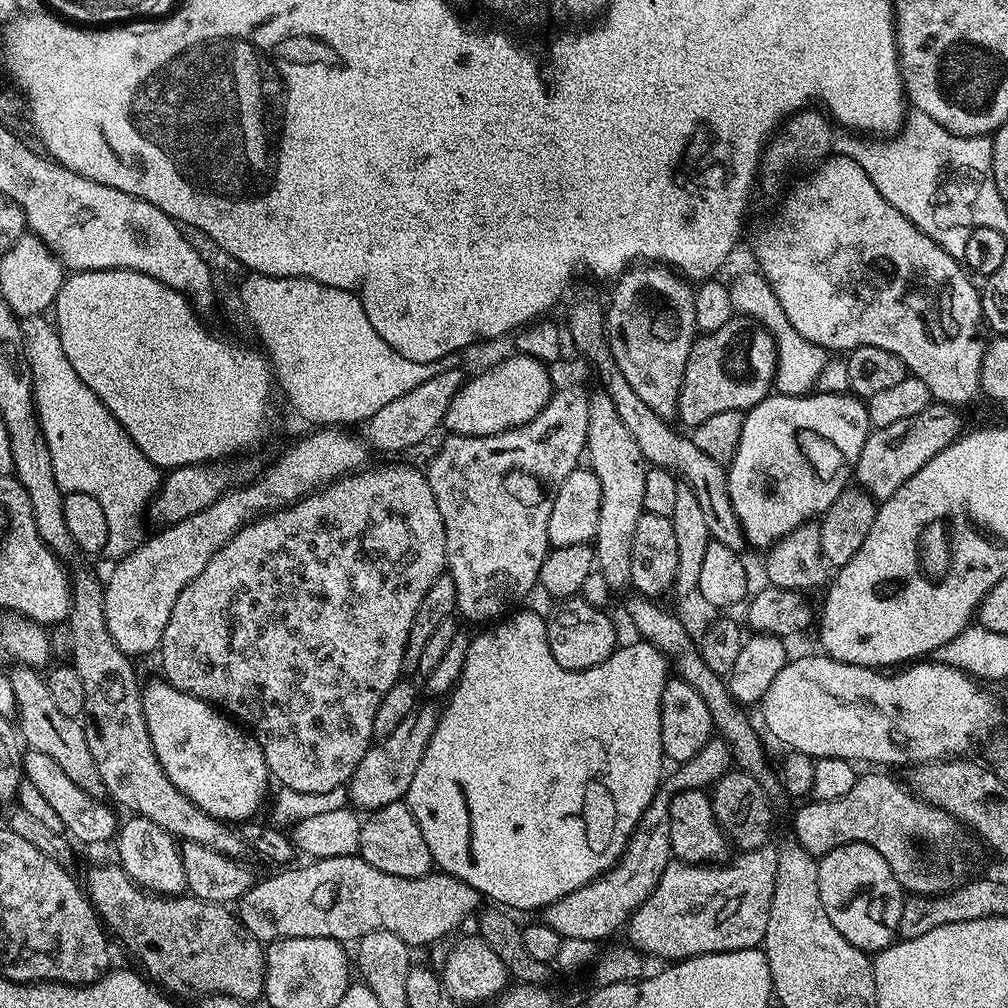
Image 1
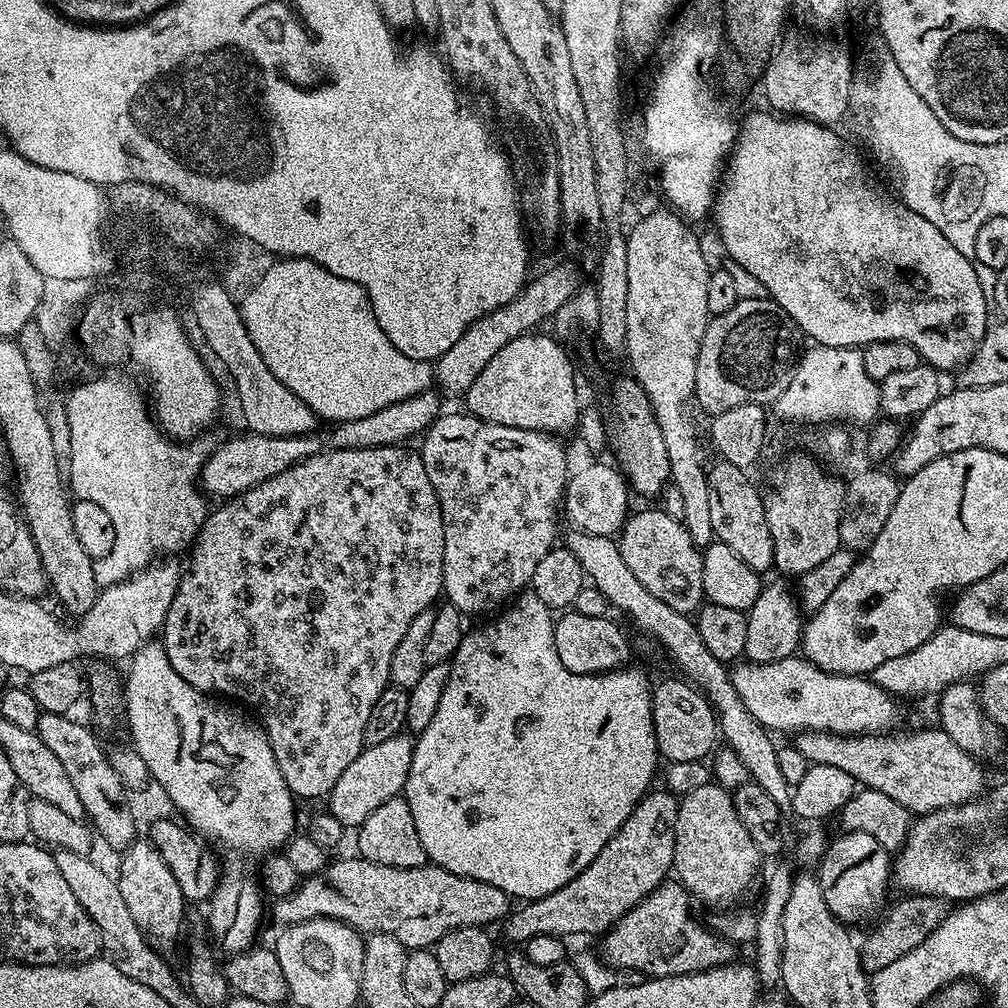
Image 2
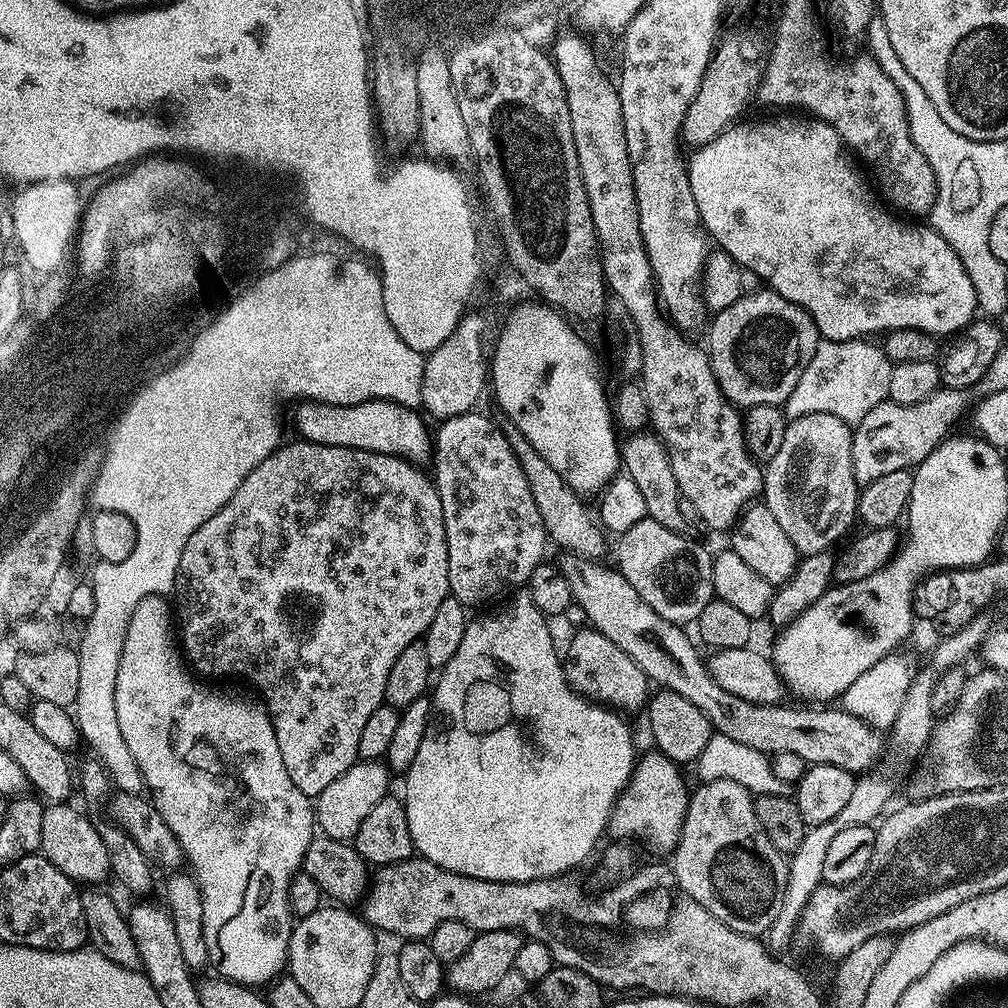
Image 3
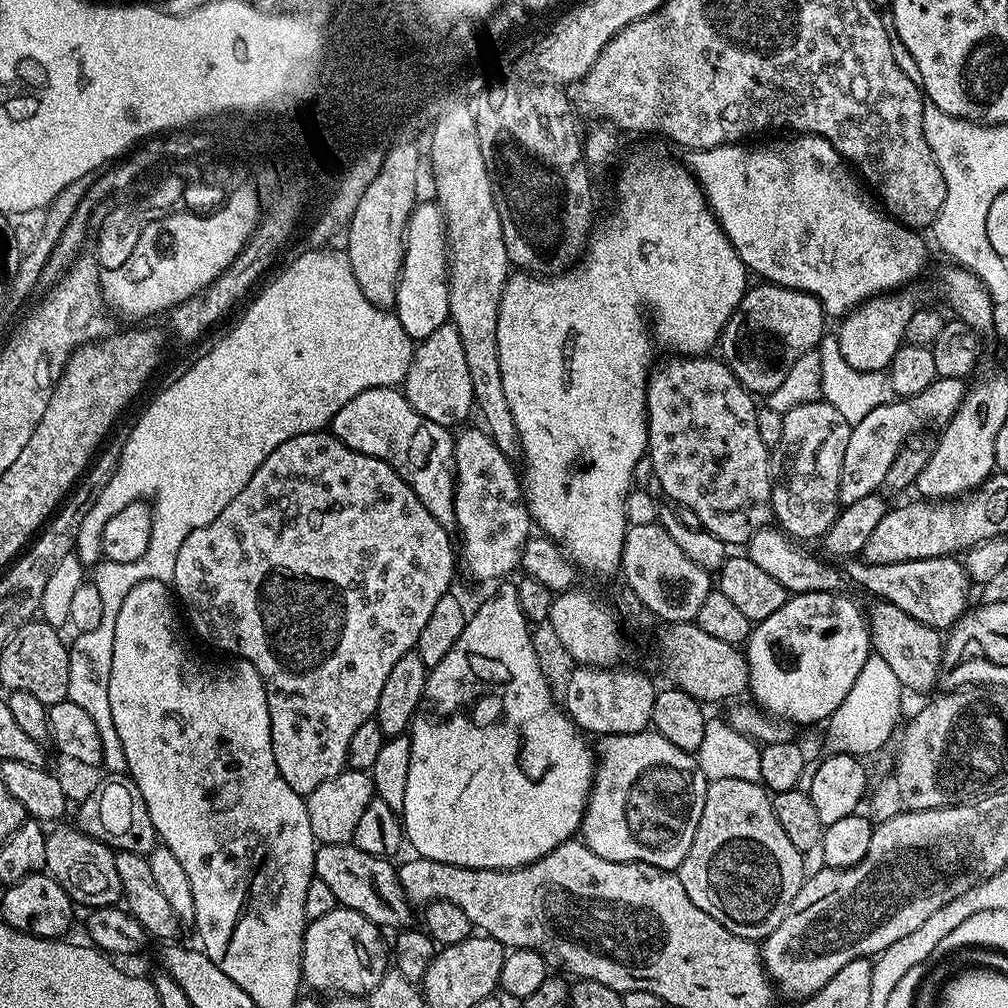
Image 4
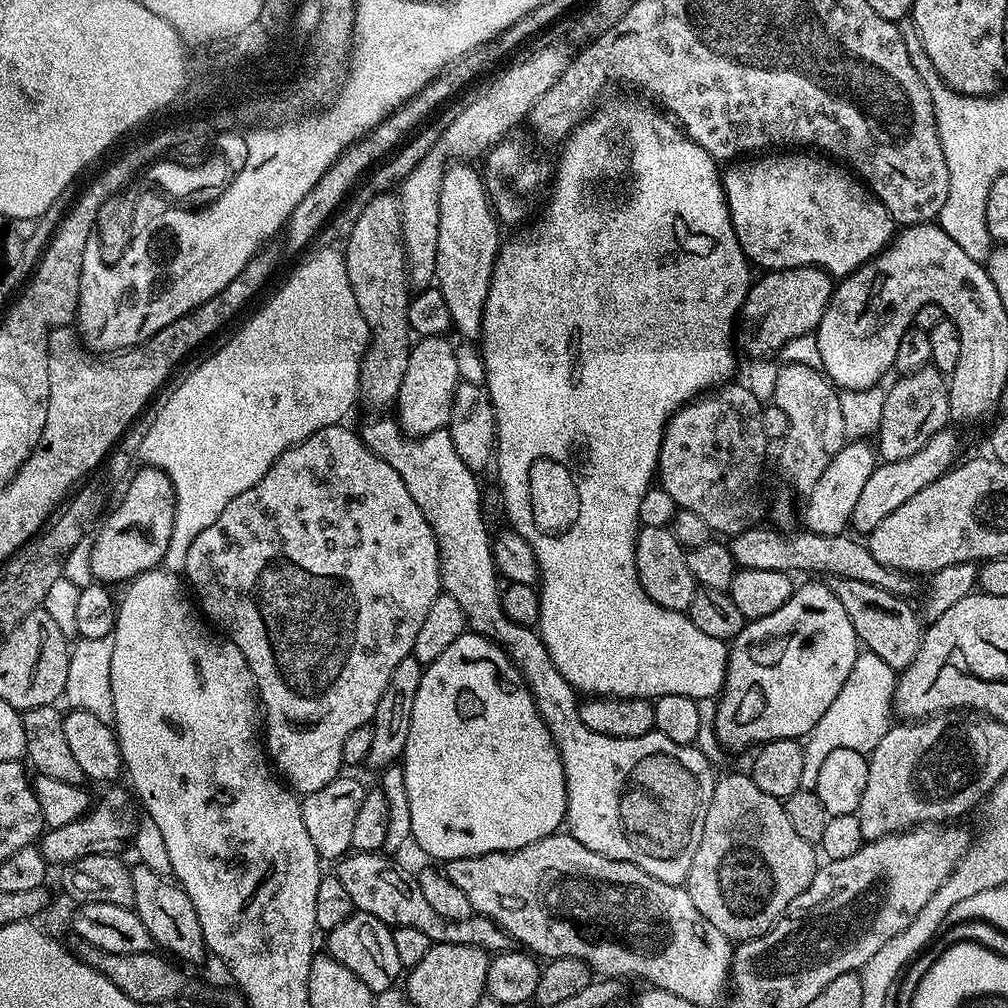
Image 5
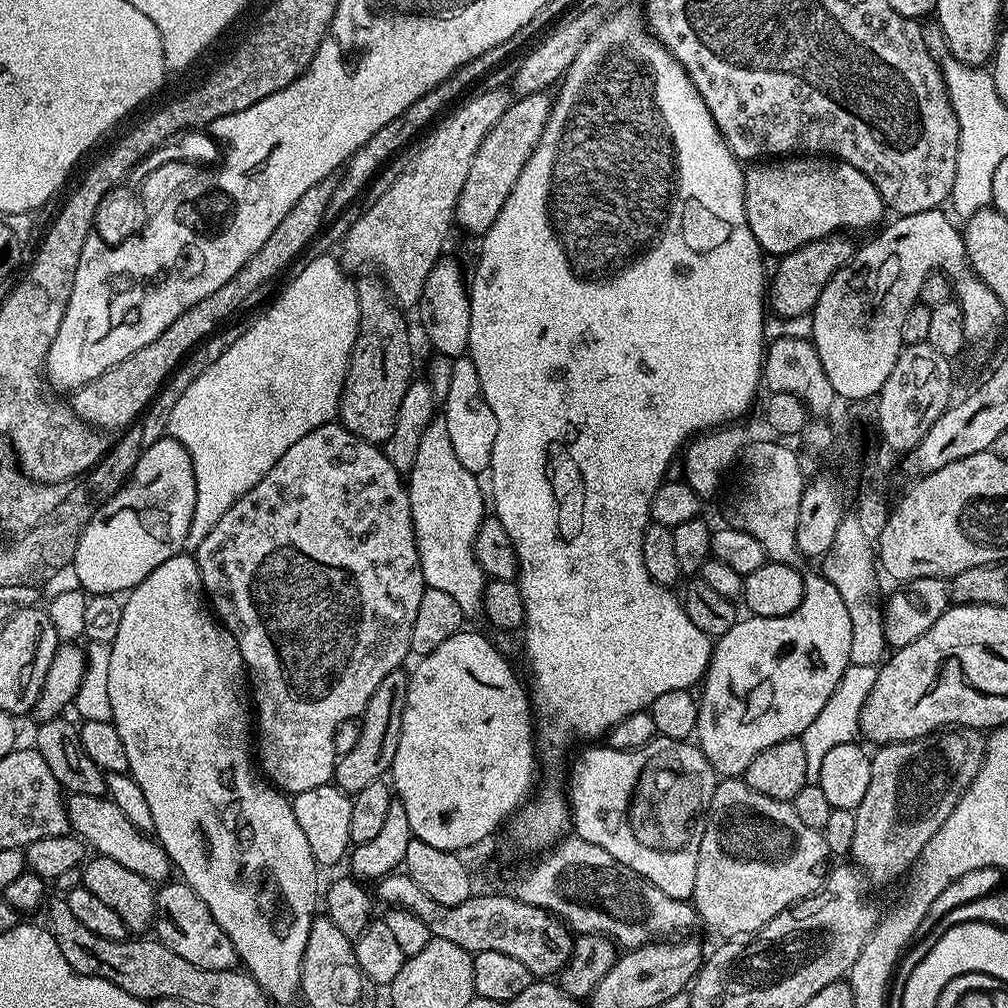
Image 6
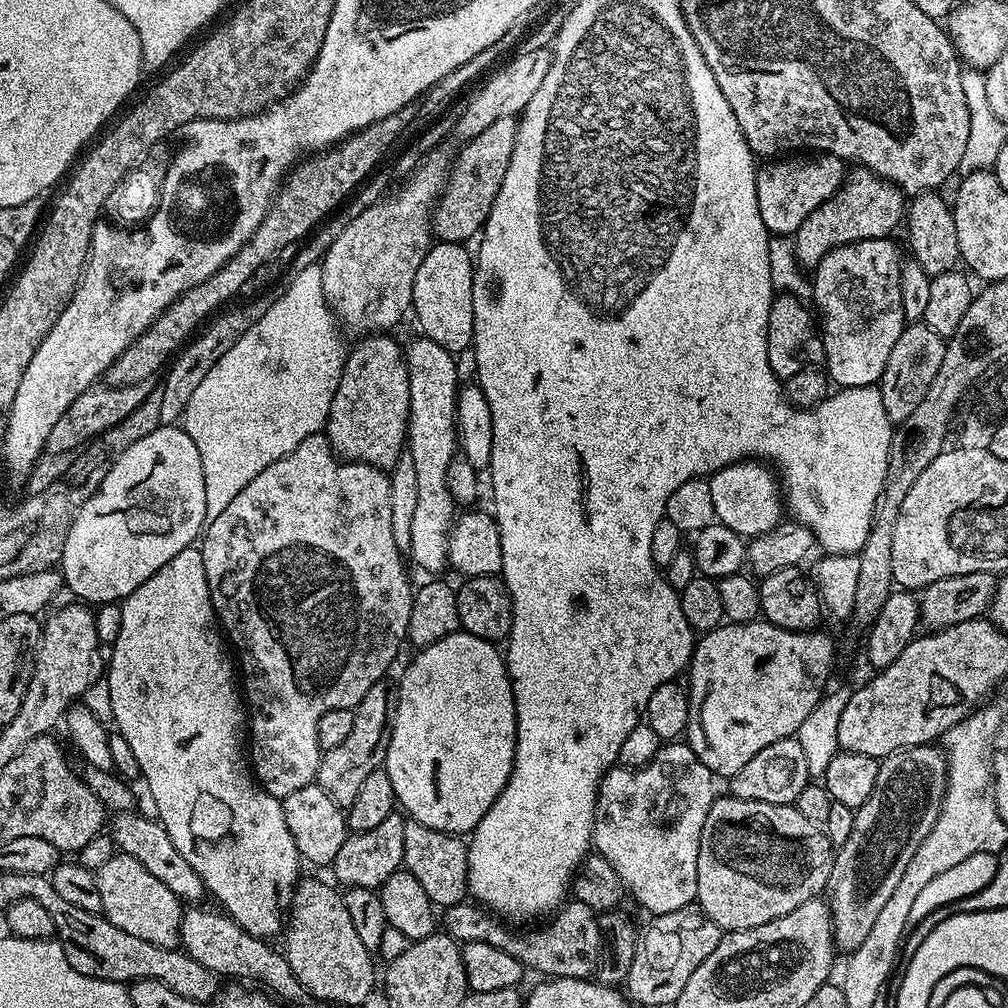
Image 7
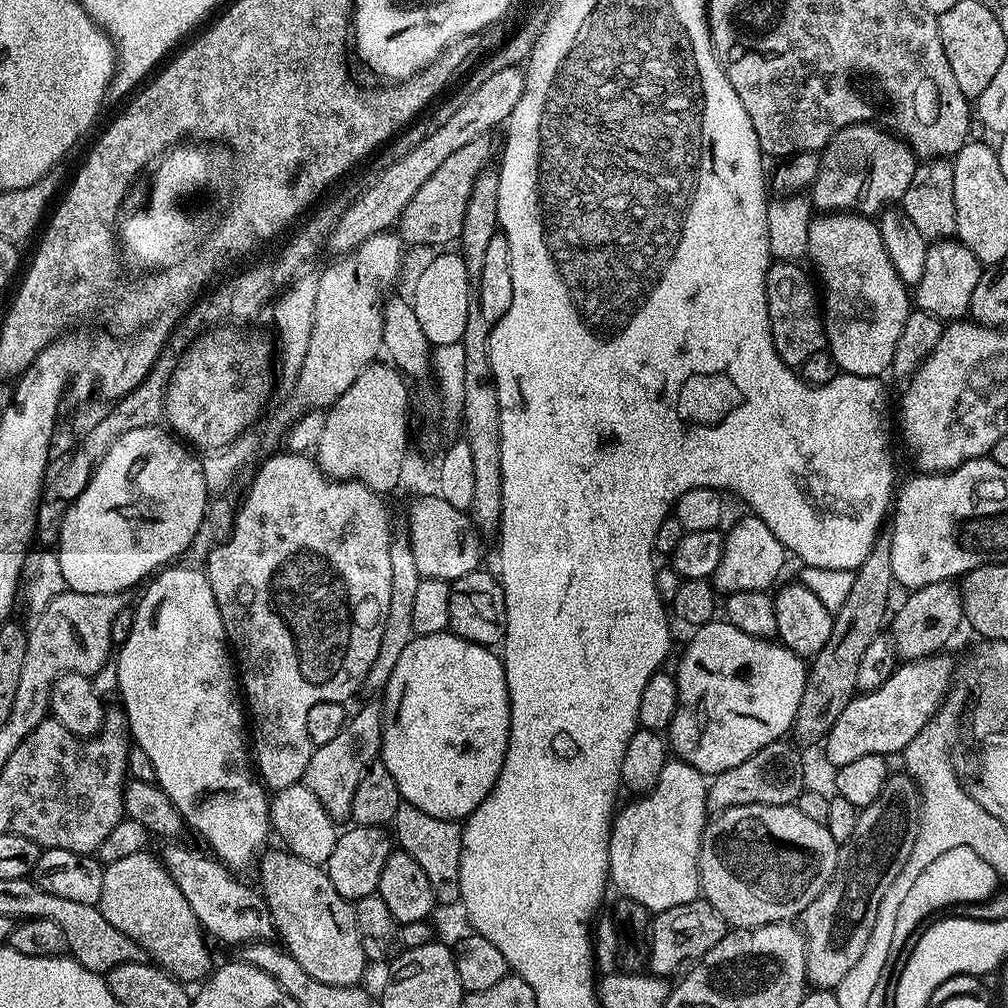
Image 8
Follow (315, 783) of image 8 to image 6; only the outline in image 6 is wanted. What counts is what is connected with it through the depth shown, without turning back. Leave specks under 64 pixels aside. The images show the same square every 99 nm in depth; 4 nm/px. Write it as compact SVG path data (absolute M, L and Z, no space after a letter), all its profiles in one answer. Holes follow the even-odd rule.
M403 667L395 668L386 678L382 678L378 690L364 707L364 715L360 725L360 737L350 754L339 757L336 761L334 783L343 792L354 794L358 790L366 790L370 782L387 777L392 770L394 754L398 754L398 738L402 734L402 714L406 702L409 673Z

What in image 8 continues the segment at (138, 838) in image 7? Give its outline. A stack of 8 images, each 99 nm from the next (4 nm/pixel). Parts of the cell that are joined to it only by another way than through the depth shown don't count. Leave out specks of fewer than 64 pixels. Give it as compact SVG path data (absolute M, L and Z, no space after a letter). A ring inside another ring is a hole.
M180 842L165 843L168 845L162 850L159 849L158 855L163 860L170 878L174 878L178 890L182 890L186 902L190 902L190 910L194 910L205 933L213 941L221 940L224 944L236 944L235 946L243 946L257 940L271 941L274 925L263 895L255 887L252 889L250 885L235 880L232 877L235 875L218 860L207 855L199 856L194 849L176 843Z

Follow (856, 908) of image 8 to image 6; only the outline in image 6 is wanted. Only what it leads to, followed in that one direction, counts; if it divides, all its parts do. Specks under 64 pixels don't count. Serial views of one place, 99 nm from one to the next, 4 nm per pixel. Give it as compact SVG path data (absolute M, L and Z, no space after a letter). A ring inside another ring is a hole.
M966 728L941 730L916 740L886 744L871 753L870 786L854 810L856 821L850 860L873 885L890 883L919 861L926 842L930 842L930 838L934 838L934 834L948 822L954 806L958 806L958 798L962 798L970 782L974 782L984 761L985 747L985 737L977 729Z

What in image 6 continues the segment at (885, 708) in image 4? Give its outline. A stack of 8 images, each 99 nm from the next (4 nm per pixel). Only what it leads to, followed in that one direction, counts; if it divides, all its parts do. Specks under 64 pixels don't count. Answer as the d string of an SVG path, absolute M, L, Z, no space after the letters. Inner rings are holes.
M872 662L866 666L849 663L838 686L834 686L834 694L830 694L826 706L822 706L822 711L818 713L818 718L814 718L814 722L806 726L804 735L799 737L802 750L806 750L806 784L819 784L822 762L827 752L834 750L834 746L851 744L860 736L862 706L866 706L866 698L870 698L870 690L874 690L877 671L877 665Z

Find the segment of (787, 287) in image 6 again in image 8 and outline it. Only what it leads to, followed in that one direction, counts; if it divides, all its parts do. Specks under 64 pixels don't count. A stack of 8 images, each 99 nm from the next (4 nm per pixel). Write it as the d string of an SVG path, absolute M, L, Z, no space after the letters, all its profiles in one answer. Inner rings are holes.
M851 124L836 132L822 150L822 163L816 183L810 189L812 207L817 213L851 212L869 218L899 205L918 167L912 149L891 131L875 124Z

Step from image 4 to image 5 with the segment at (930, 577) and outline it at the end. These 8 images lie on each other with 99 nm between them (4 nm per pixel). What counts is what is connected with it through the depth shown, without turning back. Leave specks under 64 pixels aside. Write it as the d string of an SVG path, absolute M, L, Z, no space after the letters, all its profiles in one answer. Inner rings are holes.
M753 526L731 537L727 541L730 554L734 558L737 569L749 568L750 570L778 570L789 574L796 572L818 572L819 577L841 576L842 578L858 579L868 582L873 586L881 587L890 594L903 598L910 597L916 584L907 572L899 572L893 568L882 566L882 562L874 559L870 554L867 543L860 544L848 534L818 534L807 530L799 530L792 536L783 536L779 527L764 528L765 526Z

